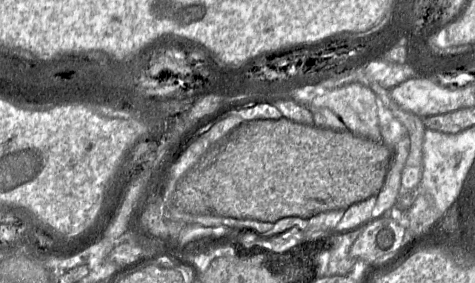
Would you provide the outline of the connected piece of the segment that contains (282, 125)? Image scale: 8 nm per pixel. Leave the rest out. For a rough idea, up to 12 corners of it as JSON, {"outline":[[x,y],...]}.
{"outline":[[242,123],[178,182],[188,213],[275,223],[377,195],[383,143]]}

